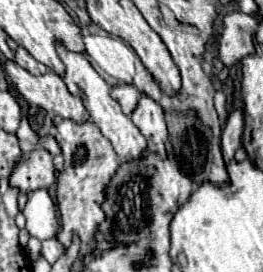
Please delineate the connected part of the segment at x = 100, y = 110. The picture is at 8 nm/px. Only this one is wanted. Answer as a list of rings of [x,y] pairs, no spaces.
[[[61,42],[57,44],[57,54],[61,58],[61,62],[65,64],[65,78],[63,82],[67,84],[69,92],[79,96],[91,116],[91,120],[99,126],[101,134],[113,144],[117,156],[121,162],[129,162],[129,160],[139,160],[143,158],[147,152],[149,152],[149,144],[147,140],[143,138],[143,134],[139,132],[139,128],[131,122],[131,118],[127,114],[121,112],[121,106],[111,98],[111,88],[109,84],[95,72],[95,68],[87,62],[87,58],[83,54],[77,54],[77,52],[69,52]]]

